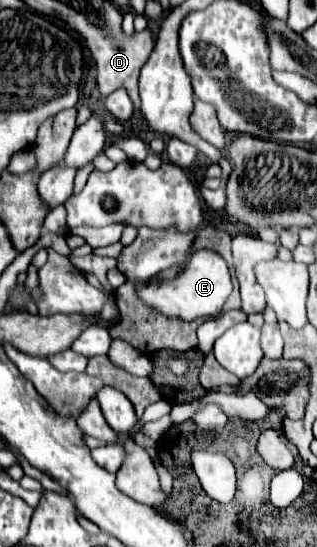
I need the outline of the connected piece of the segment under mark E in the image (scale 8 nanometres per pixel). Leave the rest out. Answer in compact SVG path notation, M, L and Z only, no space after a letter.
M198 250L194 258L190 258L188 266L182 270L182 276L178 274L176 280L170 280L164 284L158 282L156 286L152 286L152 280L144 284L136 282L136 288L148 306L164 312L166 316L194 320L198 316L216 316L222 310L226 298L232 292L232 280L222 256L218 256L212 250Z

